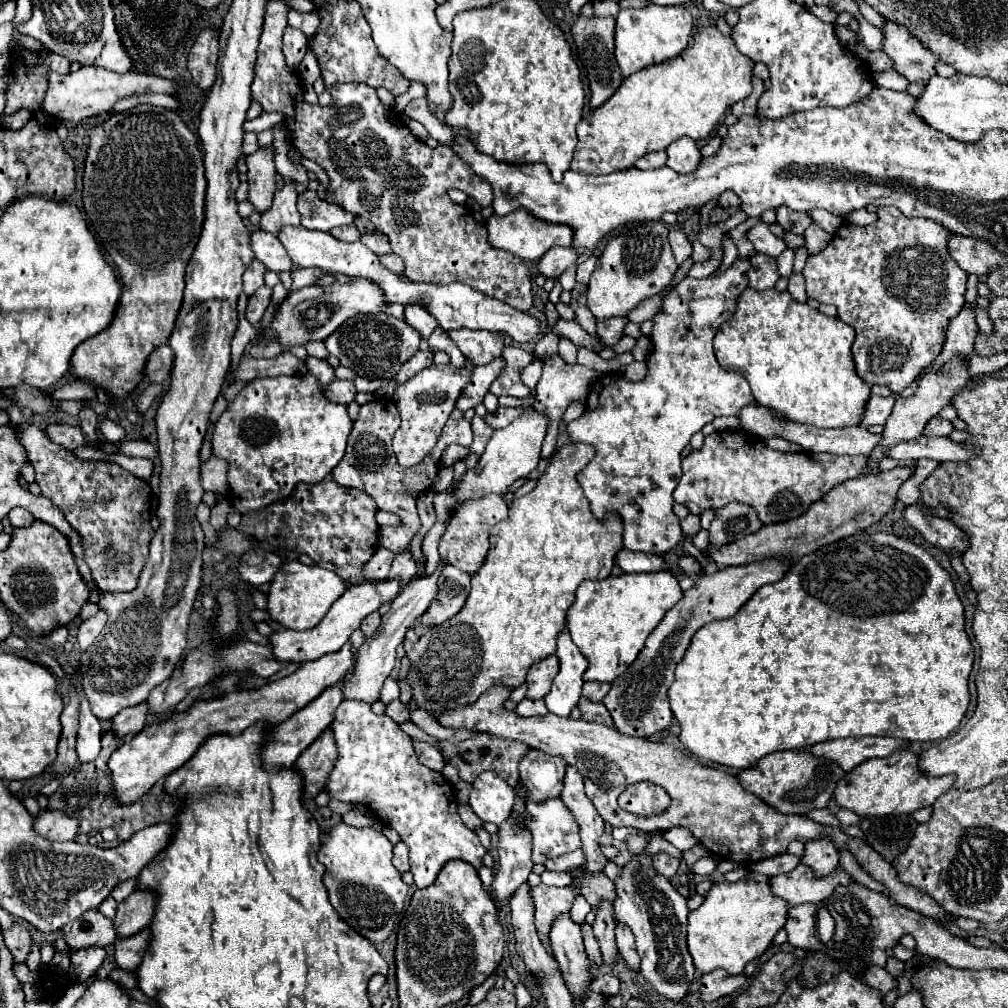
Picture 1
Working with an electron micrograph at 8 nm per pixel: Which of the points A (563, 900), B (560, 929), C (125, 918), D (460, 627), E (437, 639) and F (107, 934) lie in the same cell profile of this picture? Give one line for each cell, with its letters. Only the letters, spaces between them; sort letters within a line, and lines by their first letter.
A
B
C
D E
F

